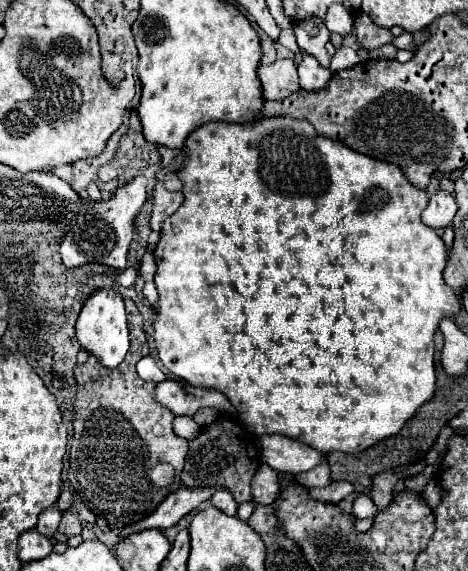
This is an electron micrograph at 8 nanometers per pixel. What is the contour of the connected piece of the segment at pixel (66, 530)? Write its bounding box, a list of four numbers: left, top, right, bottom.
[59,510,81,538]

